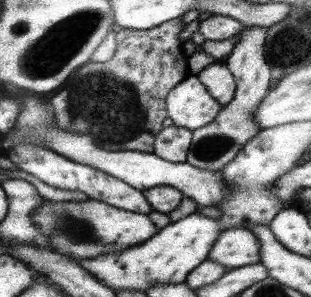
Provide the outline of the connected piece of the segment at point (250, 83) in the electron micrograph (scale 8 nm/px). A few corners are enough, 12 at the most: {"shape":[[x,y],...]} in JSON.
{"shape":[[243,27],[223,63],[235,96],[192,131],[187,164],[221,172],[259,133],[272,89],[267,28]]}

